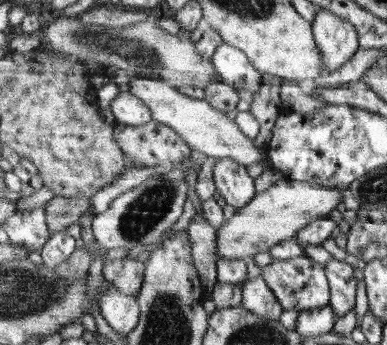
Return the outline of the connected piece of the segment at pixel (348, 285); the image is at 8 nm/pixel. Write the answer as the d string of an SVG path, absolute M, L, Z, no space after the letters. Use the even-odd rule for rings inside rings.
M332 258L324 267L331 288L330 306L337 316L346 316L356 306L356 286L354 267Z

